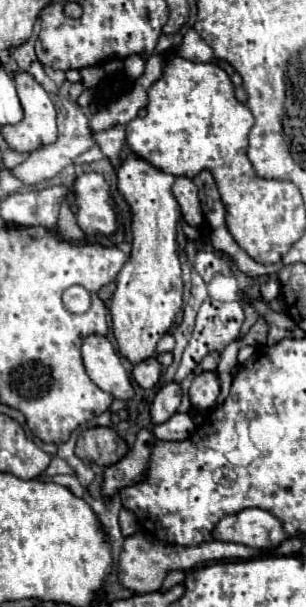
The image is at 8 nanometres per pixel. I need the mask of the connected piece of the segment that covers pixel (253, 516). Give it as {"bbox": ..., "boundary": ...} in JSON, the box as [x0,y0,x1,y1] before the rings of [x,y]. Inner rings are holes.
{"bbox":[213,508,285,548],"boundary":[[[247,508],[231,516],[223,516],[213,528],[219,542],[235,542],[251,548],[277,548],[285,538],[283,522],[261,508]]]}

